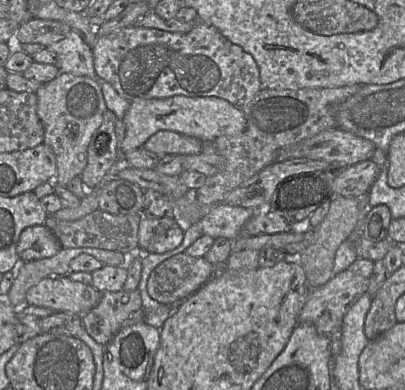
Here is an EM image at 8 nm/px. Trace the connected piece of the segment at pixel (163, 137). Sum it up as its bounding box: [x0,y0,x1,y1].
[142,131,202,158]

